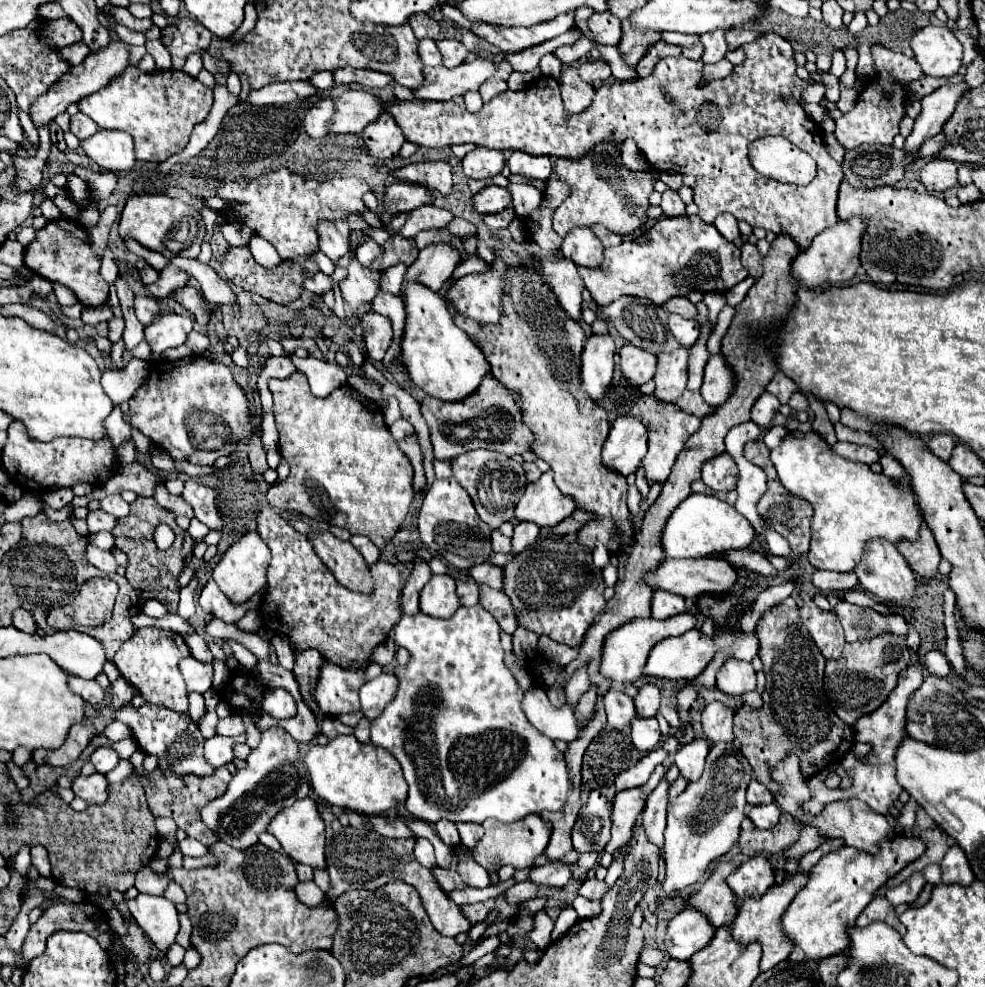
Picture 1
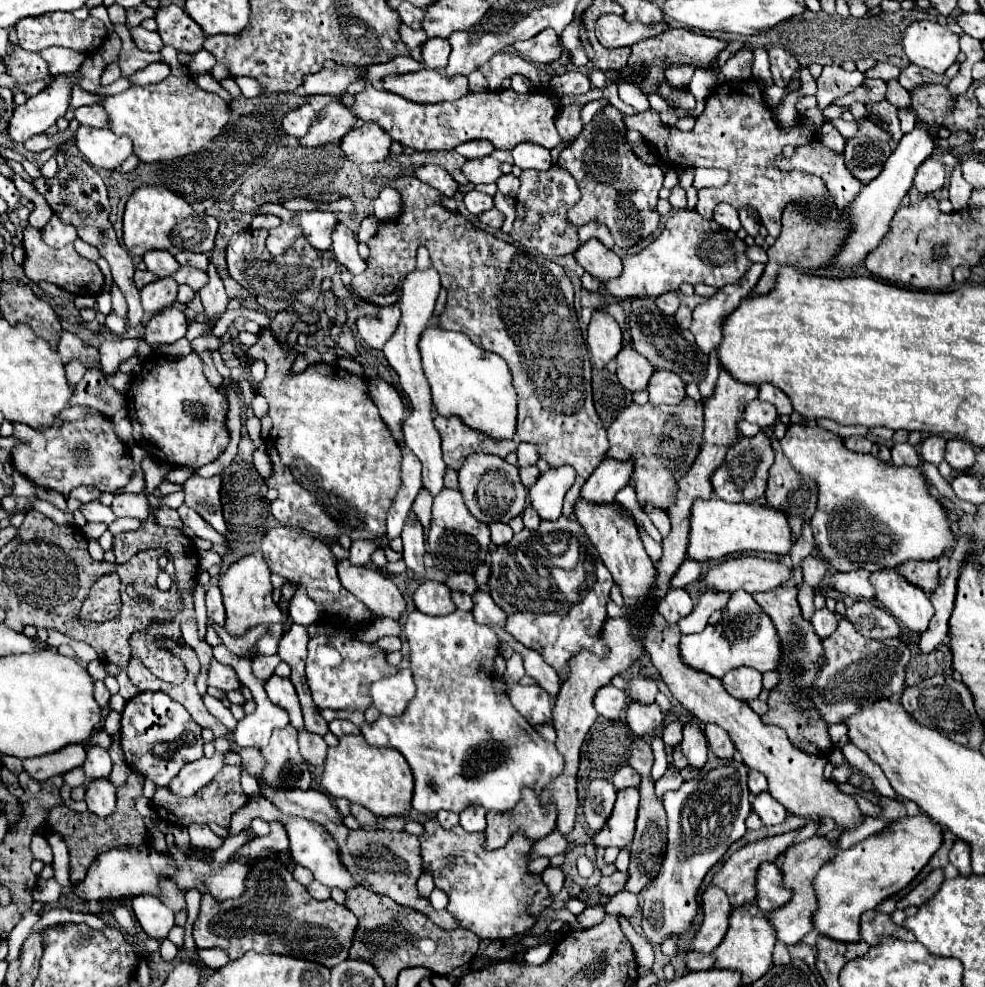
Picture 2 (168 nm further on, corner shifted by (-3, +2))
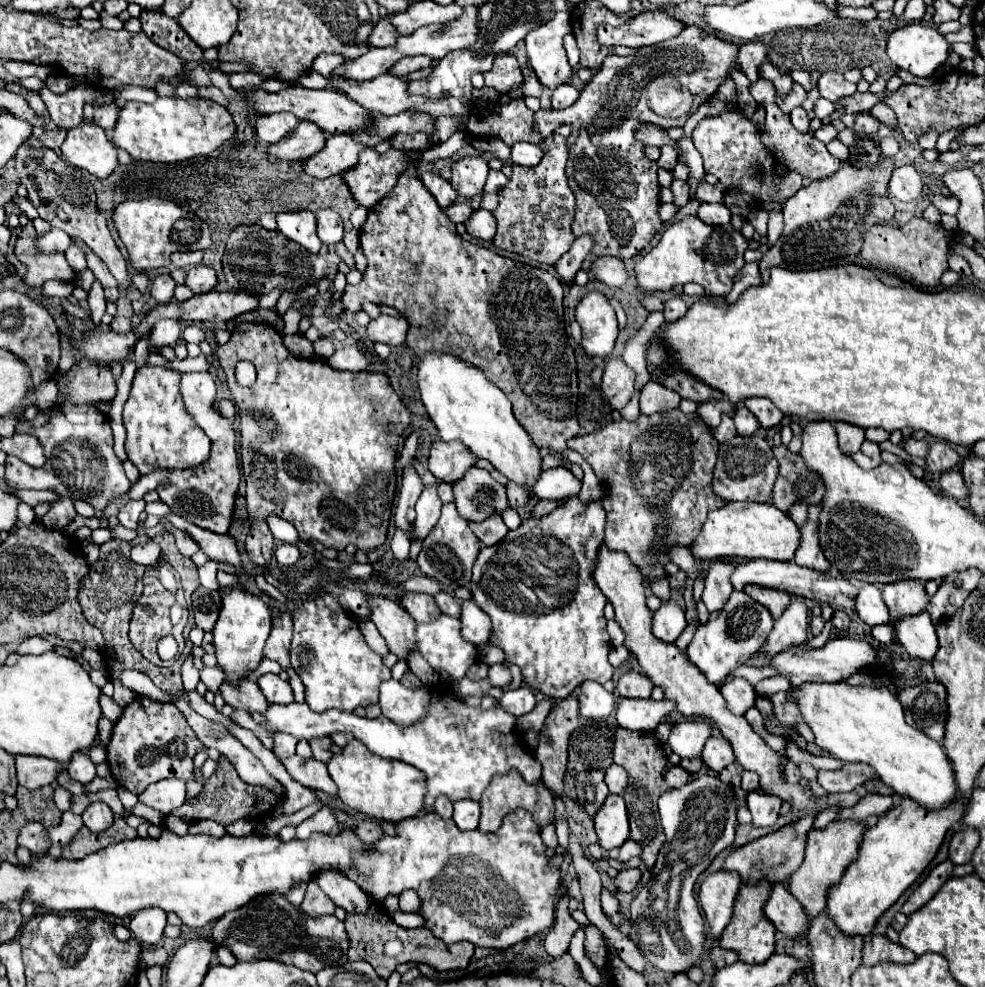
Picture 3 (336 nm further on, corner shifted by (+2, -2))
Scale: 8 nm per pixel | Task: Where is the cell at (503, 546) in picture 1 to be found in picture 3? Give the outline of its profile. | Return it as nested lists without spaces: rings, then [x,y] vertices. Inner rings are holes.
[[[491,515],[489,519],[485,519],[485,521],[481,521],[481,523],[469,521],[469,527],[471,527],[471,531],[479,537],[479,541],[481,541],[483,545],[499,543],[499,541],[507,535],[507,531],[509,531],[509,529],[505,527],[501,515]]]

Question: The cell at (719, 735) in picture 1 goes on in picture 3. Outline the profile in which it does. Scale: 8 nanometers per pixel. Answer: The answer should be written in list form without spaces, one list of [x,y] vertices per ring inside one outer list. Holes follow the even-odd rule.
[[[711,737],[709,743],[705,743],[701,757],[703,757],[703,763],[715,773],[721,773],[727,765],[735,763],[733,749],[729,741],[723,737]]]

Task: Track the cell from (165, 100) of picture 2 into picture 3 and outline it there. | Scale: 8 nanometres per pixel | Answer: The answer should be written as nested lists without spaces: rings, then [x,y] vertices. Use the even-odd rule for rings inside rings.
[[[159,97],[155,103],[127,101],[121,107],[117,125],[113,129],[113,143],[125,149],[135,161],[175,163],[199,155],[209,155],[225,141],[233,139],[235,123],[227,109],[209,99],[181,99]]]

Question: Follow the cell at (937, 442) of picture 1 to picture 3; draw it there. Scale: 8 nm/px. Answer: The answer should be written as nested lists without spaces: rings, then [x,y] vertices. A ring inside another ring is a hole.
[[[905,439],[901,441],[901,449],[911,455],[911,457],[921,457],[925,459],[927,457],[927,451],[929,451],[929,445],[927,441],[917,441],[917,439]]]

